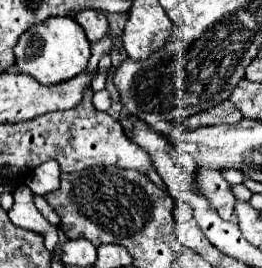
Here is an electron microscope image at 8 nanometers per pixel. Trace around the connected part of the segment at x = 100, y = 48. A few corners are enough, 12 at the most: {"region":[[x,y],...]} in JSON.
{"region":[[109,35],[91,45],[87,71],[97,69],[101,55],[109,53]]}

